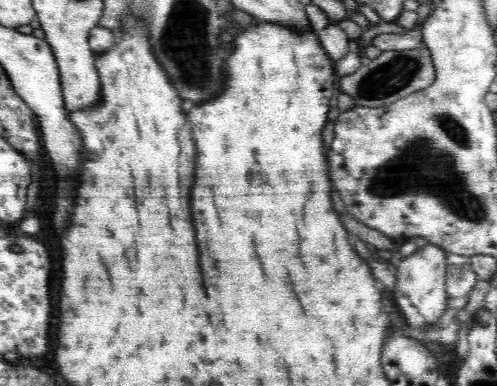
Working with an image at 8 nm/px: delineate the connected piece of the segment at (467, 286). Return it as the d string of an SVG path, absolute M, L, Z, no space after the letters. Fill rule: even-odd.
M450 253L447 256L446 264L447 295L449 298L460 298L460 296L466 298L479 280L470 264L470 257Z

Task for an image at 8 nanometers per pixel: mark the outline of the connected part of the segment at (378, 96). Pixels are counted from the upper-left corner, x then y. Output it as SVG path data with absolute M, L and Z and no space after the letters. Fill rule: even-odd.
M423 45L416 50L381 51L380 56L359 67L353 74L337 77L336 83L340 92L354 99L355 106L381 108L430 86L435 78L430 51Z

